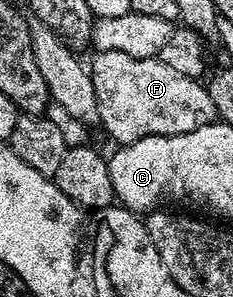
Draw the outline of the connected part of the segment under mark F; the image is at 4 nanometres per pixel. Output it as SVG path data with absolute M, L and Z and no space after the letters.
M98 51L95 56L89 62L89 71L96 92L98 125L115 144L149 136L177 136L216 121L213 96L200 79L181 76L157 56L138 59L117 51Z

